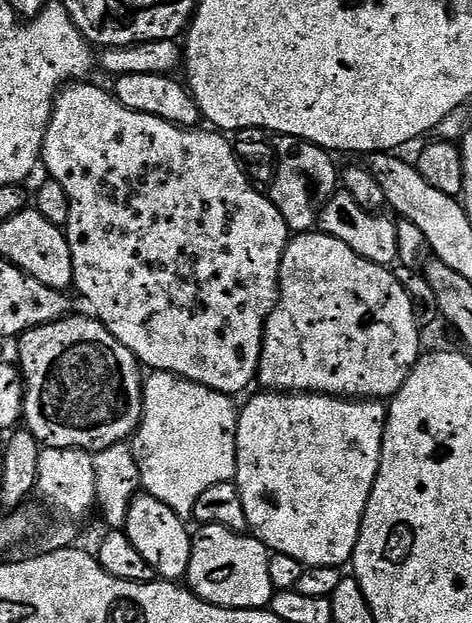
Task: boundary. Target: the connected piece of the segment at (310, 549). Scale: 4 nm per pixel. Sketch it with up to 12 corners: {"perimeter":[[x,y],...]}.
{"perimeter":[[260,391],[236,419],[248,528],[305,567],[358,543],[380,399]]}

